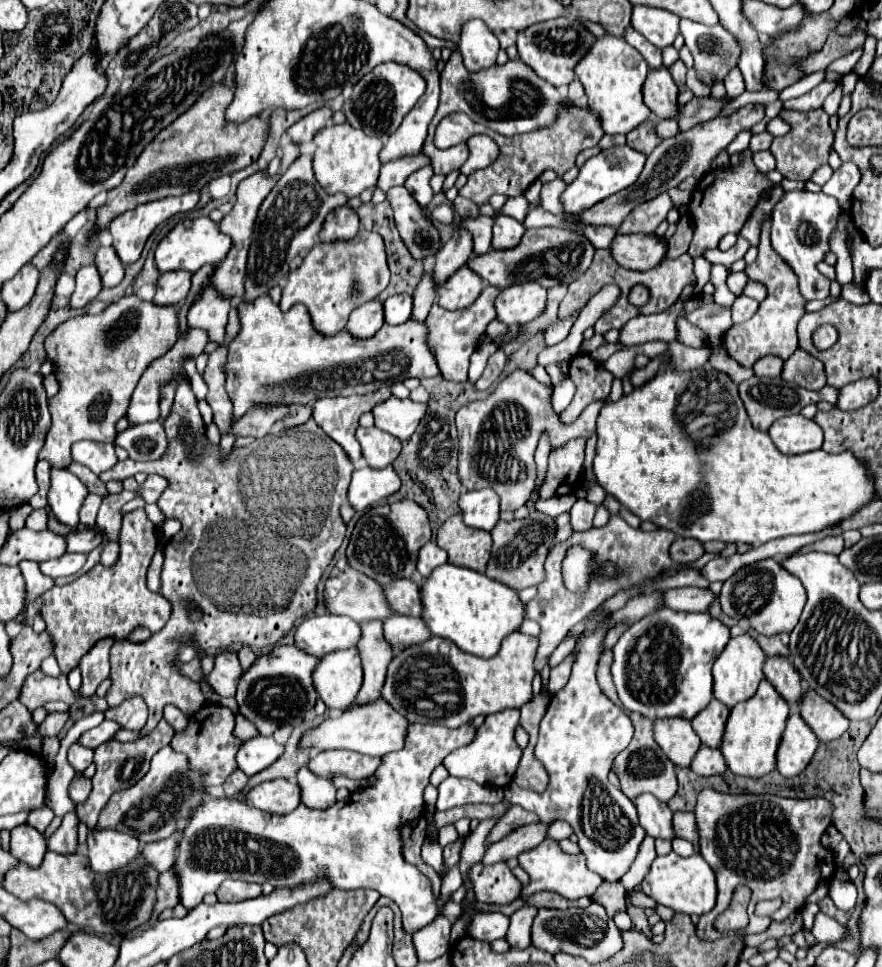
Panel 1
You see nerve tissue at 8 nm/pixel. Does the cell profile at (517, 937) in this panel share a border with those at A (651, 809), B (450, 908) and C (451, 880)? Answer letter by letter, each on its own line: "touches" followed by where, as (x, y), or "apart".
A: apart
B: apart
C: apart

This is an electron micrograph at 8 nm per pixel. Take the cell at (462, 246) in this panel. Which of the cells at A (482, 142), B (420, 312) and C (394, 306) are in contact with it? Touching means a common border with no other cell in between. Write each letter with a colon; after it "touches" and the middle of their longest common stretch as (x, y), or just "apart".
A: apart
B: touches (433, 282)
C: apart

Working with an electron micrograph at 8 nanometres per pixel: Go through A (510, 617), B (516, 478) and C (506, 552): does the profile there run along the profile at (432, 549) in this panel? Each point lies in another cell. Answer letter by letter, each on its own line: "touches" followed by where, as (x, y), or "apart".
A: touches (433, 569)
B: apart
C: apart

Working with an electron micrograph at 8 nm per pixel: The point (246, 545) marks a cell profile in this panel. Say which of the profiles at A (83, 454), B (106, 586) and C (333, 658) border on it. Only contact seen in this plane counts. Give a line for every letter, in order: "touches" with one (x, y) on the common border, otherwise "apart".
A: touches (108, 468)
B: touches (167, 621)
C: apart

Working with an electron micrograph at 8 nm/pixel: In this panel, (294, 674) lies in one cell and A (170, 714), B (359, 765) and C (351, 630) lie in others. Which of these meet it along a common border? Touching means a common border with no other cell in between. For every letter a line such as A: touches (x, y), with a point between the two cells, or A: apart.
A: apart
B: apart
C: touches (306, 652)

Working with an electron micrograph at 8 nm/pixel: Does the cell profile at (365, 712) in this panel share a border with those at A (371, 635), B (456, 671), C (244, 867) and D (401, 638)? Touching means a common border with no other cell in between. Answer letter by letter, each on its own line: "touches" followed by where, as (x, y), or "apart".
A: touches (367, 702)
B: touches (395, 710)
C: touches (401, 747)
D: apart

